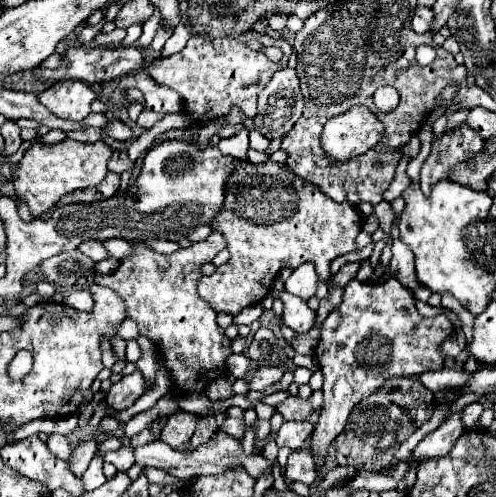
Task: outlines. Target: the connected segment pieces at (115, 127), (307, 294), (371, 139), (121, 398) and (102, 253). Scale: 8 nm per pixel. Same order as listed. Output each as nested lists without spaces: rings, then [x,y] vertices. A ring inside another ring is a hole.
[[[115,118],[115,120],[111,120],[111,122],[107,124],[105,136],[111,136],[111,138],[115,138],[115,140],[129,140],[129,138],[133,138],[133,132],[131,132],[129,126],[125,126],[123,122],[119,122],[119,120]]]
[[[303,264],[297,270],[293,270],[293,274],[287,278],[285,290],[299,296],[301,300],[309,300],[315,294],[317,282],[319,280],[317,280],[313,264]]]
[[[355,106],[325,122],[321,148],[333,162],[345,162],[371,150],[383,136],[383,122],[363,106]]]
[[[133,372],[129,376],[123,376],[119,382],[111,384],[107,392],[107,402],[113,410],[121,412],[137,402],[137,398],[147,392],[147,382],[141,372]]]
[[[95,240],[82,242],[78,249],[81,250],[83,254],[87,254],[93,262],[99,262],[99,260],[103,260],[103,258],[107,258],[107,256],[109,256],[109,252],[103,248],[103,244]]]

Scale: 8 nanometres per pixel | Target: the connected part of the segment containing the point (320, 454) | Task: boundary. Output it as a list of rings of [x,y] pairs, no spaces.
[[[389,278],[381,284],[361,284],[359,280],[351,280],[345,286],[345,294],[343,294],[343,302],[339,308],[335,308],[323,322],[321,326],[321,340],[315,348],[315,358],[319,360],[319,364],[323,364],[323,376],[325,376],[325,384],[323,384],[323,408],[319,414],[319,422],[315,428],[315,434],[311,438],[311,454],[315,458],[315,470],[321,472],[325,458],[327,458],[327,450],[331,446],[331,442],[343,432],[343,426],[347,424],[349,412],[353,410],[353,406],[357,402],[361,402],[363,398],[371,396],[377,388],[381,388],[381,384],[393,376],[415,376],[421,374],[425,370],[439,370],[443,368],[443,358],[445,354],[439,350],[439,344],[449,338],[453,332],[453,324],[449,322],[449,318],[445,314],[439,314],[437,318],[423,318],[417,308],[415,308],[415,298],[413,292],[405,286],[399,284],[399,280]]]

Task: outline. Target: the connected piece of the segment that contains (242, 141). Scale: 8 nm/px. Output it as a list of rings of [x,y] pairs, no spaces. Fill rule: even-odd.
[[[241,130],[237,136],[221,140],[217,146],[221,148],[221,152],[223,152],[225,156],[233,156],[233,158],[247,158],[249,132],[247,132],[247,130]]]

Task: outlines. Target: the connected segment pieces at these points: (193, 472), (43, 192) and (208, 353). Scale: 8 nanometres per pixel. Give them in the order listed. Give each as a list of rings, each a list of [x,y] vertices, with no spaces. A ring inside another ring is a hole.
[[[217,432],[207,444],[201,444],[199,448],[195,448],[191,454],[185,454],[185,452],[177,452],[173,450],[169,444],[161,442],[161,440],[155,440],[151,444],[145,444],[145,446],[139,446],[133,450],[135,454],[135,462],[141,464],[141,466],[155,466],[155,468],[161,468],[165,470],[167,474],[171,476],[177,476],[179,480],[191,480],[193,476],[201,476],[201,474],[217,474],[217,472],[223,472],[227,468],[237,468],[237,464],[245,466],[247,472],[255,478],[259,478],[265,470],[273,468],[273,464],[269,464],[269,460],[263,456],[263,454],[253,454],[253,456],[245,456],[241,444],[237,438],[225,434],[225,432]]]
[[[65,138],[59,144],[33,144],[13,172],[15,202],[25,204],[33,218],[41,218],[53,206],[57,206],[57,202],[65,194],[101,184],[107,176],[107,160],[111,158],[111,154],[113,150],[105,142],[85,144]]]
[[[211,232],[207,240],[193,242],[189,248],[179,248],[173,254],[157,254],[143,240],[133,240],[131,244],[131,256],[119,260],[117,270],[111,274],[95,274],[93,282],[109,286],[125,302],[127,318],[137,322],[139,332],[153,340],[165,358],[173,386],[179,392],[201,392],[221,374],[225,358],[231,354],[231,340],[217,326],[217,314],[197,294],[199,270],[227,246],[225,238],[221,232]]]

